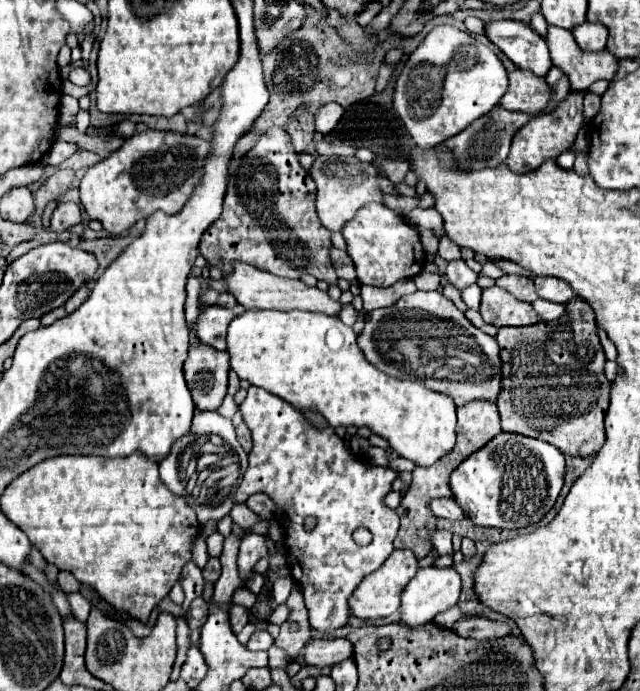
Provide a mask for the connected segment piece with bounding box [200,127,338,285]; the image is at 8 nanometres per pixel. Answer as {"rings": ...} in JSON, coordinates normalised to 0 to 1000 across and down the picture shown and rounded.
{"rings":[[[422,184],[359,253],[347,311],[316,340],[313,369],[328,386],[344,384],[347,398],[359,398],[366,381],[391,381],[438,401],[469,404],[481,395],[528,412],[516,378],[516,334],[503,329],[491,291],[494,265],[472,245],[453,195],[441,184]]]}

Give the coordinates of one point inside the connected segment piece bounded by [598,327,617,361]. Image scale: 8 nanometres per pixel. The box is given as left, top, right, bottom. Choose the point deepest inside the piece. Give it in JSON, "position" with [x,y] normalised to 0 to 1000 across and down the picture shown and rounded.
{"position":[953,508]}

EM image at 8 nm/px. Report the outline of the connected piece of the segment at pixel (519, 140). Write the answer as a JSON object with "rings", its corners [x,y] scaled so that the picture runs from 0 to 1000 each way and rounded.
{"rings":[[[891,135],[884,140],[884,146],[878,146],[872,152],[869,161],[863,161],[859,166],[844,166],[834,169],[822,184],[816,184],[803,201],[800,201],[800,213],[797,213],[797,224],[791,230],[791,239],[797,247],[806,250],[828,250],[834,245],[841,245],[853,230],[869,230],[875,221],[888,219],[897,210],[900,192],[906,190],[906,184],[913,181],[913,169],[909,169],[909,135]]]}

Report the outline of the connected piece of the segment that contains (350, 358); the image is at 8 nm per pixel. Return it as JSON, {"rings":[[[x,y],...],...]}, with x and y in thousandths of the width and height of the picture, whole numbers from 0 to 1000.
{"rings":[[[384,450],[369,459],[356,473],[353,508],[359,514],[359,531],[372,540],[375,548],[384,548],[391,557],[409,560],[425,572],[450,580],[466,592],[491,592],[506,601],[519,615],[556,615],[578,618],[581,627],[600,632],[609,647],[650,673],[678,673],[691,658],[700,658],[709,650],[713,630],[713,586],[700,572],[675,566],[653,551],[619,548],[591,537],[575,525],[556,499],[556,482],[541,473],[528,459],[478,450]]]}

